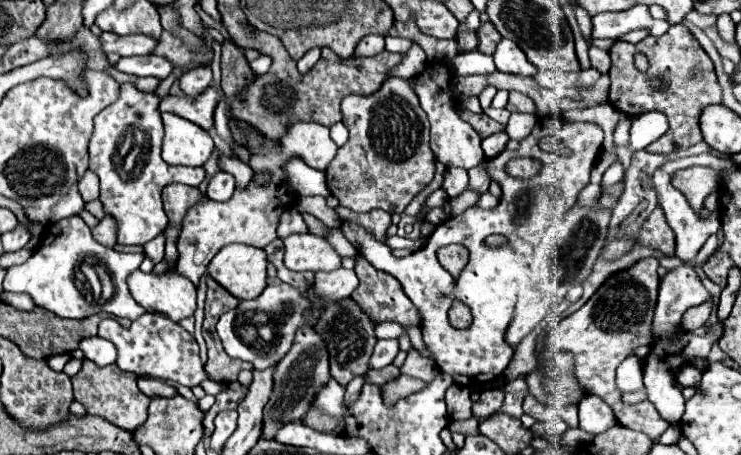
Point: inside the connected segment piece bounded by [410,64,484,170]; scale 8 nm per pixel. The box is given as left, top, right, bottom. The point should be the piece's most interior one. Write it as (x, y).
(454, 143)

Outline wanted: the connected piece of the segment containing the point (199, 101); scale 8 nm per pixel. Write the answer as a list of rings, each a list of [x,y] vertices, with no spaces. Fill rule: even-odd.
[[[210,86],[208,90],[204,90],[198,98],[190,100],[186,96],[176,98],[176,96],[166,96],[164,100],[160,100],[160,110],[162,112],[174,112],[194,124],[198,124],[200,128],[208,130],[214,124],[214,108],[220,100],[220,94],[214,86]]]

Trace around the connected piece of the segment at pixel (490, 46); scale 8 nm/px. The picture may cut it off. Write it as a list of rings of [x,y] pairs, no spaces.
[[[490,22],[480,24],[480,28],[478,28],[478,42],[480,42],[478,50],[482,54],[492,54],[496,50],[496,46],[498,46],[500,40],[502,40],[502,36],[494,28],[494,24],[490,24]]]

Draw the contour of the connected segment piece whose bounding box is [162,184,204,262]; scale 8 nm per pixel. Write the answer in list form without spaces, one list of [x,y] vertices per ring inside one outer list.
[[[170,184],[164,188],[162,192],[162,200],[164,200],[164,212],[170,220],[168,228],[164,230],[166,234],[166,262],[176,262],[178,252],[176,252],[176,238],[180,234],[180,222],[184,220],[186,208],[190,208],[190,204],[196,204],[198,200],[204,200],[204,194],[198,188],[190,188],[186,184]]]

